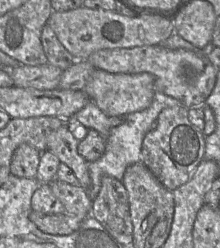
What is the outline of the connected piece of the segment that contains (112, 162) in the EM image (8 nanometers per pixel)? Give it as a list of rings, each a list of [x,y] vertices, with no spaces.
[[[156,91],[152,104],[149,108],[124,116],[125,121],[111,129],[109,135],[105,138],[106,148],[104,154],[98,160],[88,162],[91,186],[87,192],[91,200],[93,200],[100,189],[101,177],[103,175],[109,175],[119,181],[122,181],[126,168],[131,164],[141,162],[143,139],[145,135],[154,127],[159,113],[165,108],[178,105],[182,105],[179,100]]]

